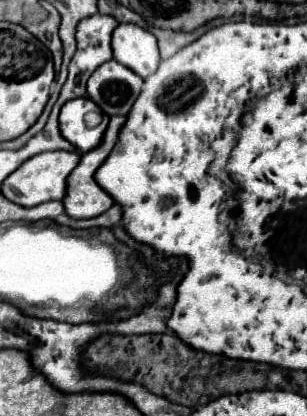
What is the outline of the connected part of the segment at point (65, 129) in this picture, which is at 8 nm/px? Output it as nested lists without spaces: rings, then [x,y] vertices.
[[[88,97],[72,99],[60,111],[60,131],[68,141],[74,143],[74,147],[80,153],[92,151],[94,147],[100,145],[110,121],[110,117],[104,115],[104,121],[100,125],[88,127],[84,123],[84,115],[90,111],[100,111],[100,107],[96,107],[96,103],[92,103]]]

